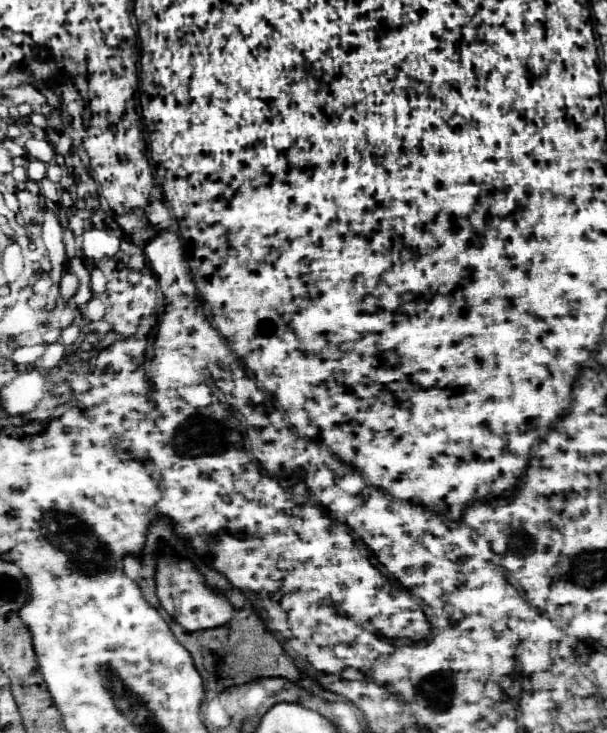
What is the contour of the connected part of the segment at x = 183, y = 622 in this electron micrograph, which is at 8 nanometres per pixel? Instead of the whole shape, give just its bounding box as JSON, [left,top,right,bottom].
[157,551,233,631]

